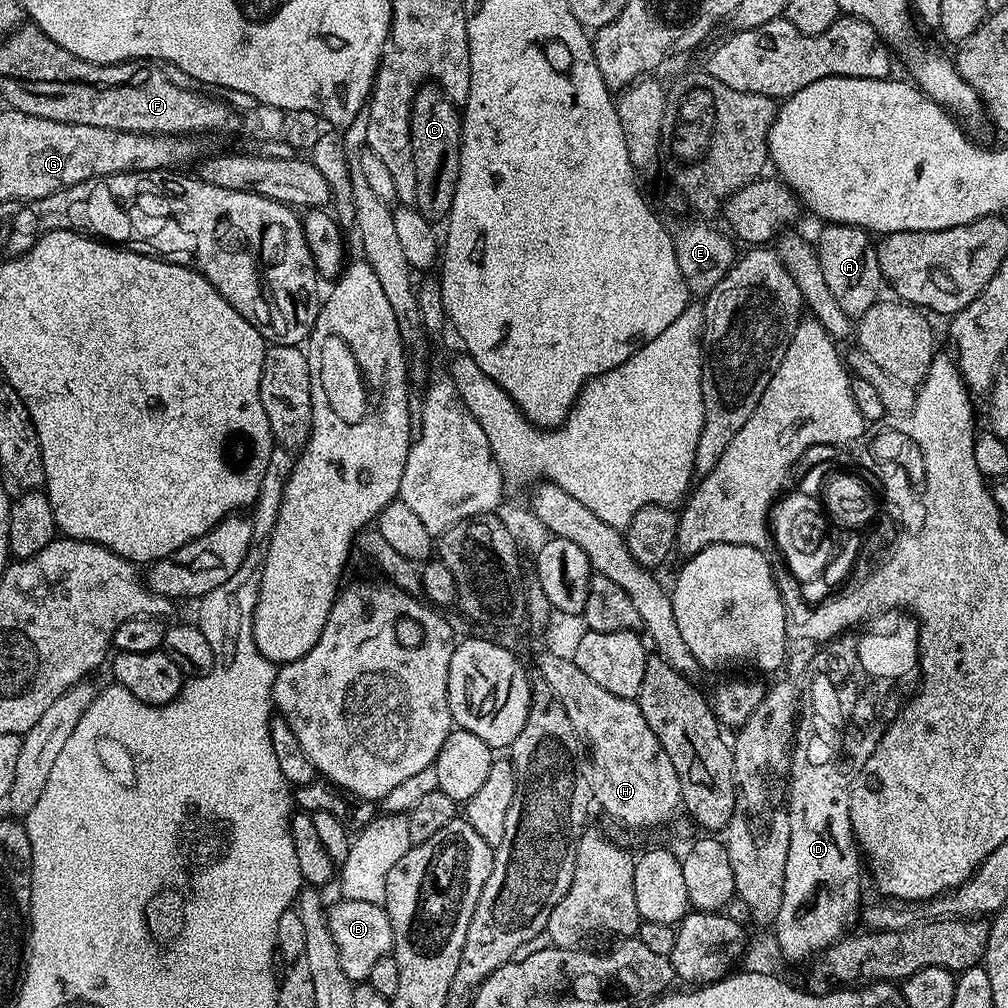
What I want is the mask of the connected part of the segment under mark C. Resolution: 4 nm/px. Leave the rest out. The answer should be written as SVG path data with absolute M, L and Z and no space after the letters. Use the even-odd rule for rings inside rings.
M425 86L412 100L410 114L410 146L414 158L414 174L418 178L415 209L431 222L443 221L452 209L454 190L460 169L461 113L439 88Z

